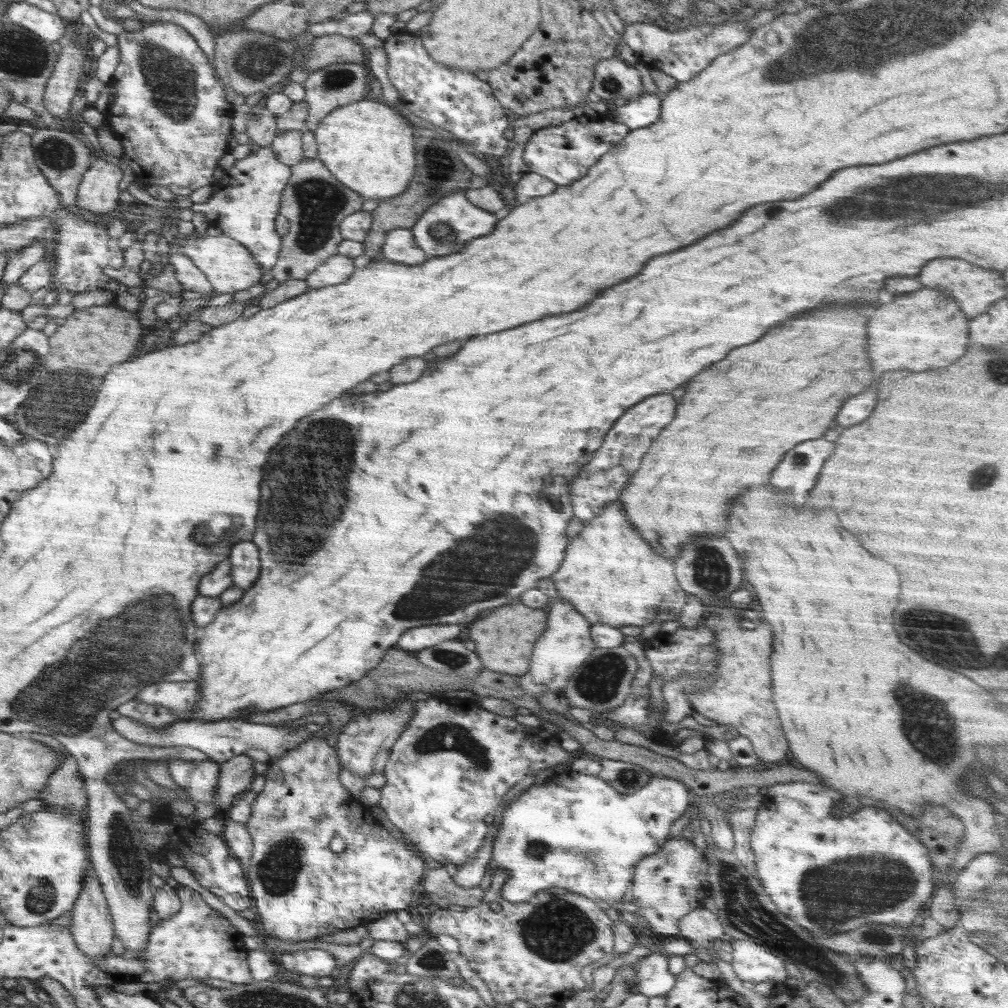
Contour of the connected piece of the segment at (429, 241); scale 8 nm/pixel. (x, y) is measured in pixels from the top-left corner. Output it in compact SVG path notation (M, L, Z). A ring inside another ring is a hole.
M456 190L434 202L412 226L411 231L416 244L426 252L429 258L434 258L434 256L454 254L460 248L464 248L466 242L480 236L488 236L496 224L498 224L498 218L474 206L466 198L466 190Z

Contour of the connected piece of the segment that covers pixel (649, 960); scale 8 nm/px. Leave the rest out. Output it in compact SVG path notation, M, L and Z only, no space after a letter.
M659 949L651 951L632 965L638 993L650 998L659 994L668 994L674 988L677 976L668 970L668 957Z

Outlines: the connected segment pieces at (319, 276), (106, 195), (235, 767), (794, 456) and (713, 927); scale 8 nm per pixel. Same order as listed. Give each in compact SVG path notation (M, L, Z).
M336 253L328 260L325 260L322 266L316 268L304 280L309 289L322 288L346 282L346 278L354 271L353 259Z
M98 156L81 178L77 188L75 204L82 210L96 214L114 211L118 205L118 184L122 180L122 171L110 161Z
M242 753L219 765L220 774L213 804L231 804L236 794L250 786L256 775L252 764L254 760Z
M824 437L818 438L818 440L806 440L802 444L798 443L798 446L794 446L790 452L784 454L782 462L774 468L772 472L772 488L776 492L780 490L788 490L792 494L792 498L804 498L816 484L818 480L818 474L826 462L826 458L834 452L834 442L826 442Z
M704 906L686 914L679 922L680 938L686 939L698 949L714 949L723 928L716 915Z

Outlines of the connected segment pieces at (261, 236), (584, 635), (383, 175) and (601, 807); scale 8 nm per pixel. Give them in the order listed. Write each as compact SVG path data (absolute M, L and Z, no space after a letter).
M260 147L257 151L251 151L247 157L236 160L230 169L224 170L222 182L213 181L214 194L212 193L204 203L194 203L189 210L203 214L207 218L208 226L220 228L225 235L237 240L242 246L246 246L252 258L256 260L256 264L260 266L262 273L265 274L276 264L281 250L281 236L276 232L275 220L279 215L282 191L286 188L290 177L291 166L278 160L270 147Z
M555 599L547 613L547 618L548 626L534 643L528 671L518 676L518 686L526 694L536 696L536 698L540 698L548 692L563 696L562 690L564 690L568 678L572 676L572 672L584 663L592 650L597 647L591 639L590 622L580 612L576 612L568 602Z
M370 97L354 104L338 107L319 121L313 132L317 142L317 158L346 188L358 192L365 200L390 198L402 194L408 188L408 182L415 175L416 156L412 142L412 126L402 117L394 106Z
M573 770L555 774L554 777L547 779L544 783L533 784L528 790L518 795L515 800L511 800L505 806L505 810L502 811L502 805L498 806L498 814L501 814L501 820L499 820L499 827L496 826L498 832L496 832L496 838L494 838L492 844L491 861L492 866L499 869L505 875L505 882L503 883L502 890L500 890L500 895L502 895L502 899L516 904L532 900L534 896L540 895L540 892L556 888L575 894L582 894L582 896L586 896L586 898L590 898L594 902L602 900L602 902L606 902L610 906L616 906L634 881L635 869L643 860L642 858L662 851L664 844L670 840L669 835L674 822L678 821L687 811L692 810L693 806L694 799L689 792L689 788L684 783L661 775L652 776L646 785L634 793L619 793L614 787L610 786L610 783L602 780L602 778L593 774L575 773Z

